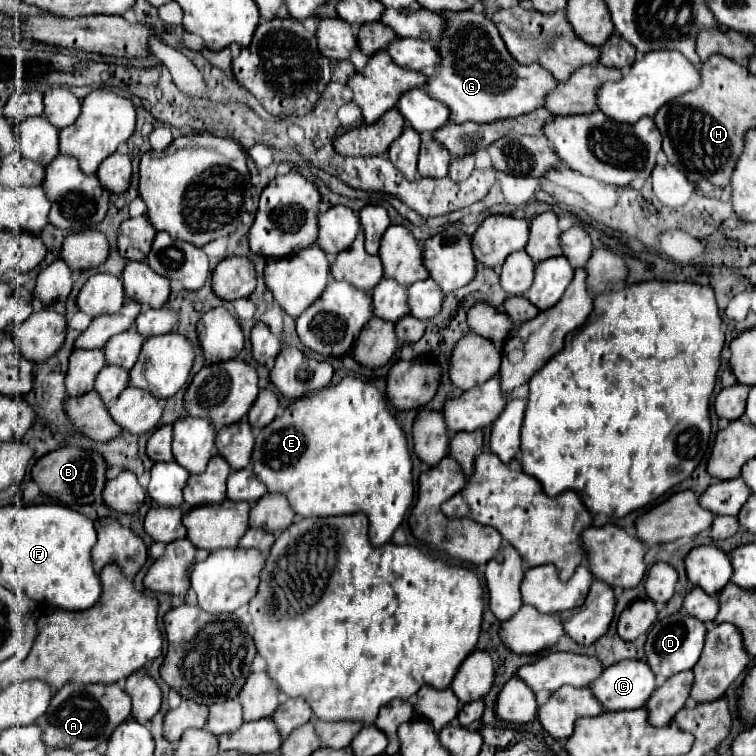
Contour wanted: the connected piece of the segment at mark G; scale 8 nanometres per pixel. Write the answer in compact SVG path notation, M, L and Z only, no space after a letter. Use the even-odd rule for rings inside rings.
M474 10L444 12L444 18L448 26L442 42L438 44L442 66L440 74L428 78L426 92L448 106L452 122L488 124L530 114L532 110L544 106L544 94L556 86L556 80L538 64L522 66L510 58L494 22Z

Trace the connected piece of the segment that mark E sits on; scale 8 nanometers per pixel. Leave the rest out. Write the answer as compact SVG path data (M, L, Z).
M346 376L340 384L326 386L312 396L298 398L280 418L260 430L256 434L252 466L256 478L266 484L268 492L284 494L298 516L324 518L364 512L370 518L370 542L374 546L382 546L392 538L414 498L412 460L406 436L382 394L372 384L366 384L354 376Z

